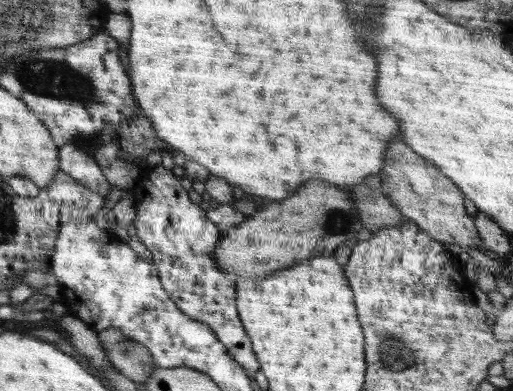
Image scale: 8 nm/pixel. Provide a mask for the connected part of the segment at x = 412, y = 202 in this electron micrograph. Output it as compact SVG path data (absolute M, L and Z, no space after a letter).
M390 142L390 146L388 146L388 150L386 150L386 162L382 167L382 170L379 172L381 178L381 186L380 189L383 191L384 196L387 196L394 204L394 206L407 218L414 221L422 230L425 230L428 233L428 236L433 237L438 241L442 241L446 244L458 244L462 251L469 252L469 246L475 246L480 249L477 244L481 244L482 240L479 237L479 232L475 227L475 220L468 213L466 213L466 209L464 208L464 196L462 191L447 177L443 175L443 171L441 171L431 160L424 159L423 156L416 154L416 152L412 151L404 142Z

